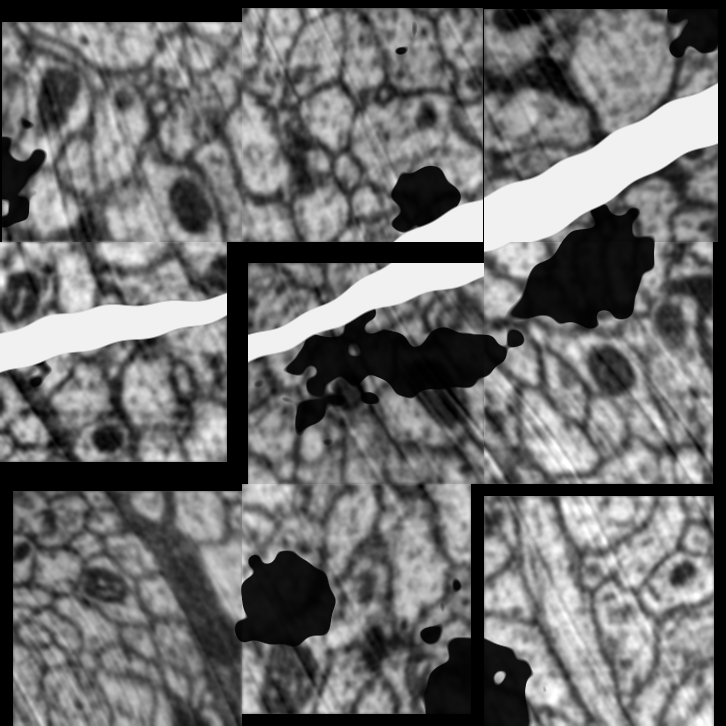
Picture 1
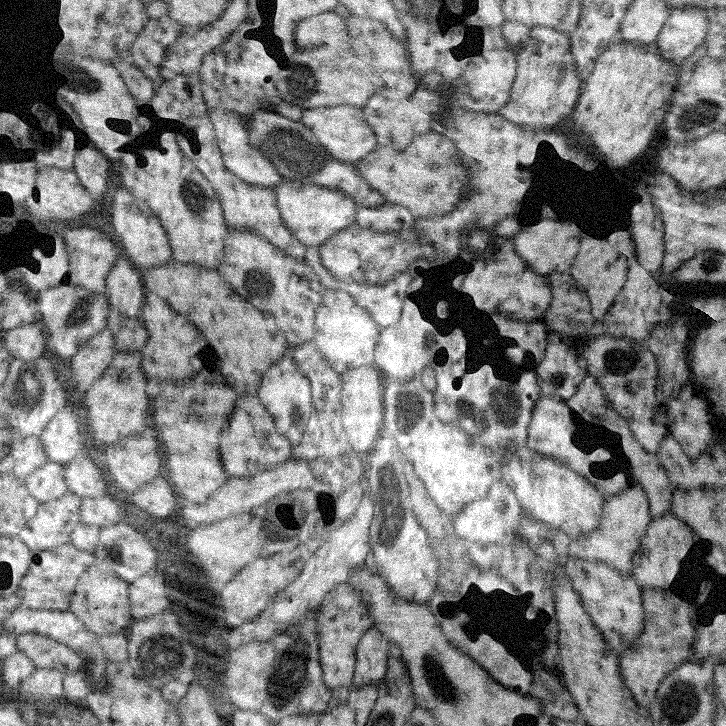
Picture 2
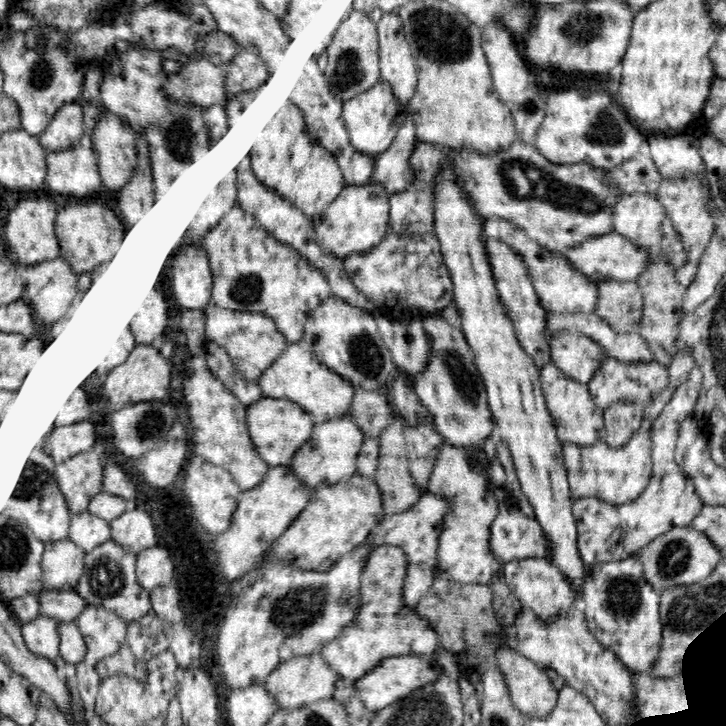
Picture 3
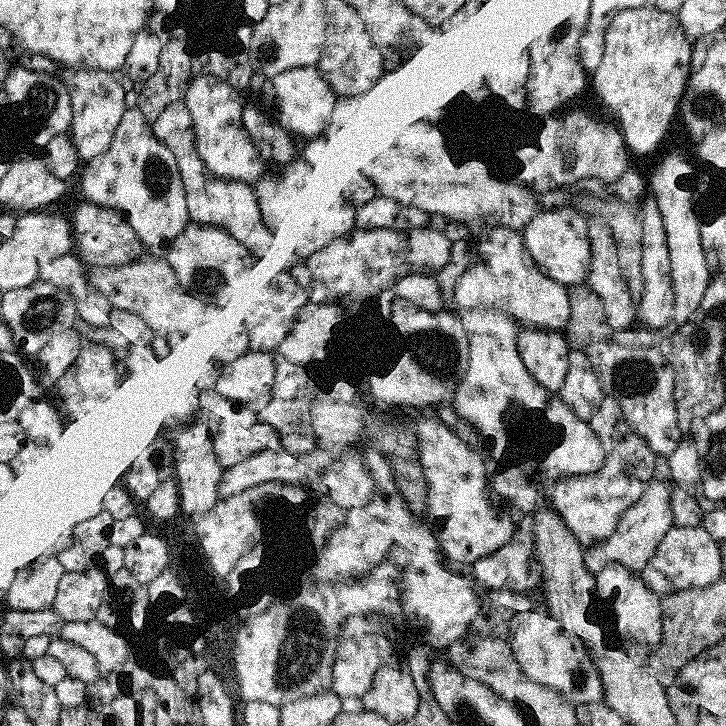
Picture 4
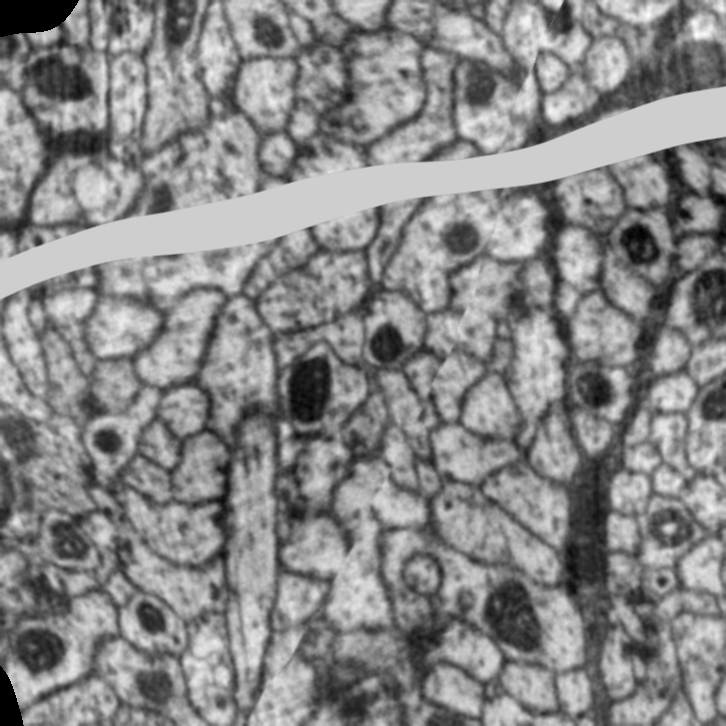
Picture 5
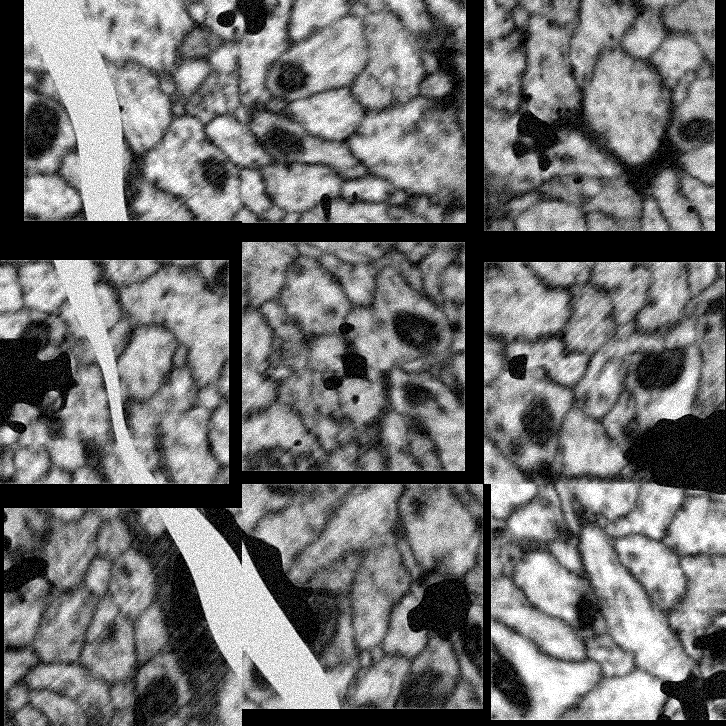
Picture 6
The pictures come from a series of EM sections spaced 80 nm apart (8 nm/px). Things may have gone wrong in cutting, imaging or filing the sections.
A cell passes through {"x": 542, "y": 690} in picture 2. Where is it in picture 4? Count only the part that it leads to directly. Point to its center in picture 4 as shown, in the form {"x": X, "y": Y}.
{"x": 607, "y": 725}

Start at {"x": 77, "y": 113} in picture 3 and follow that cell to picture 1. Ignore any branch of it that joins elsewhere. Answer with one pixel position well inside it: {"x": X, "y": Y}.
{"x": 75, "y": 165}

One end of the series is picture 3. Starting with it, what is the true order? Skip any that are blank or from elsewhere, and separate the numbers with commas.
3, 5, 1, 4, 6, 2

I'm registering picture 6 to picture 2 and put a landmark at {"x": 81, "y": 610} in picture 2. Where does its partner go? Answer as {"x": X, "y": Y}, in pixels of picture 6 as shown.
{"x": 88, "y": 664}

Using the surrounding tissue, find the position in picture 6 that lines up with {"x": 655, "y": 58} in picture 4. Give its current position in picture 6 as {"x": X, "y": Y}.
{"x": 642, "y": 93}

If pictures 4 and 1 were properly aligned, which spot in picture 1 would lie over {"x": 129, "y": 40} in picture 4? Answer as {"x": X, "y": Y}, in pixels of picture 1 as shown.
{"x": 150, "y": 46}

